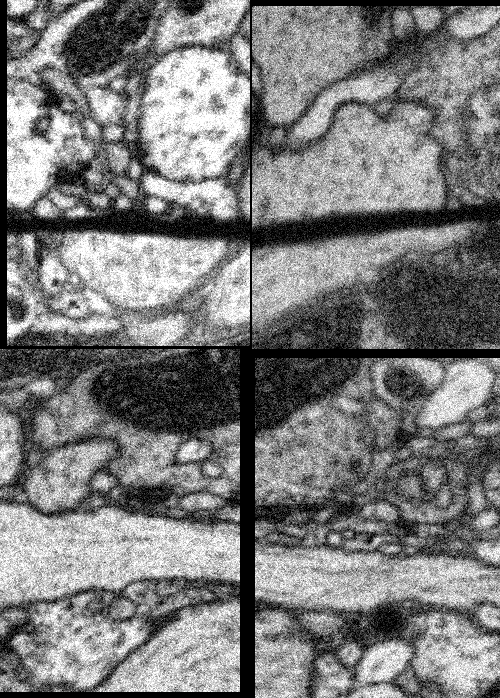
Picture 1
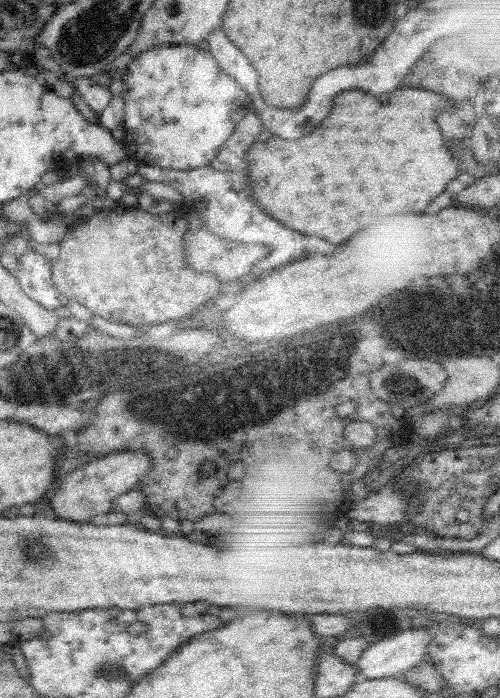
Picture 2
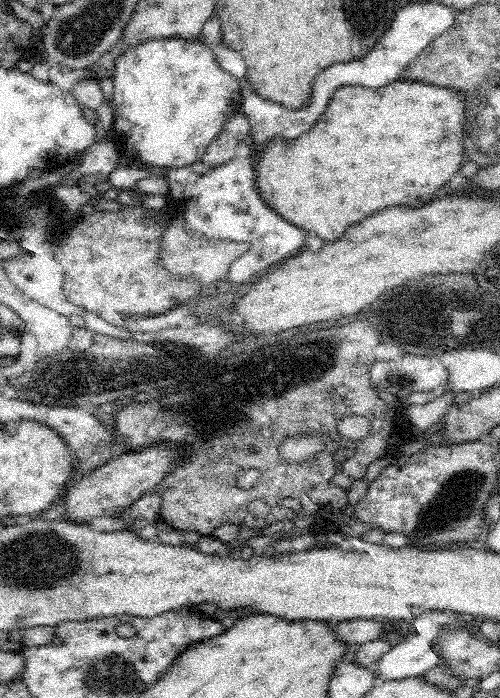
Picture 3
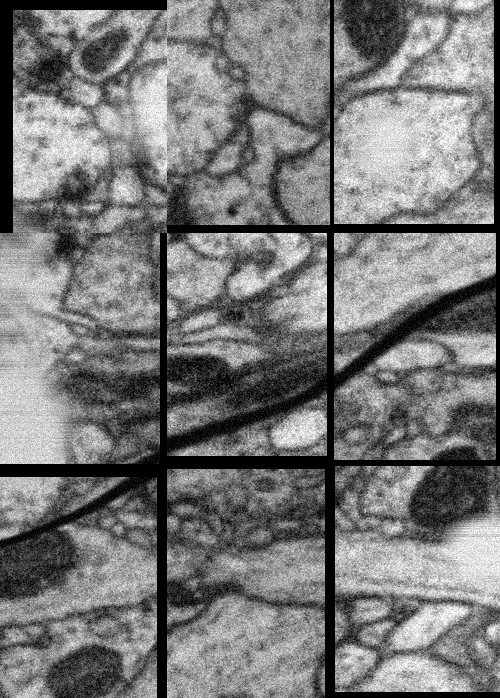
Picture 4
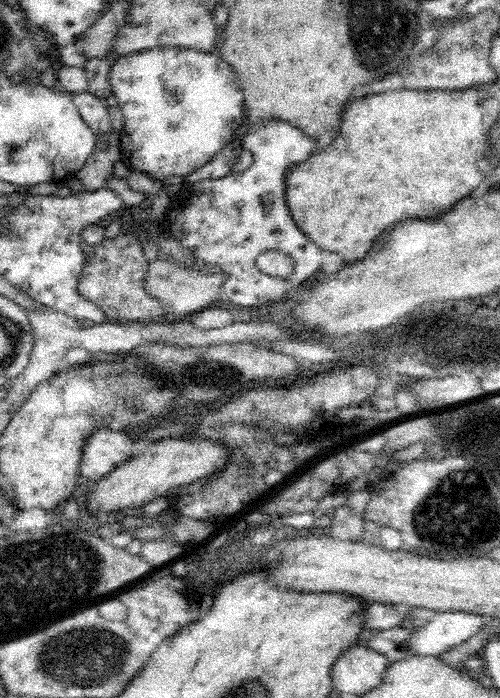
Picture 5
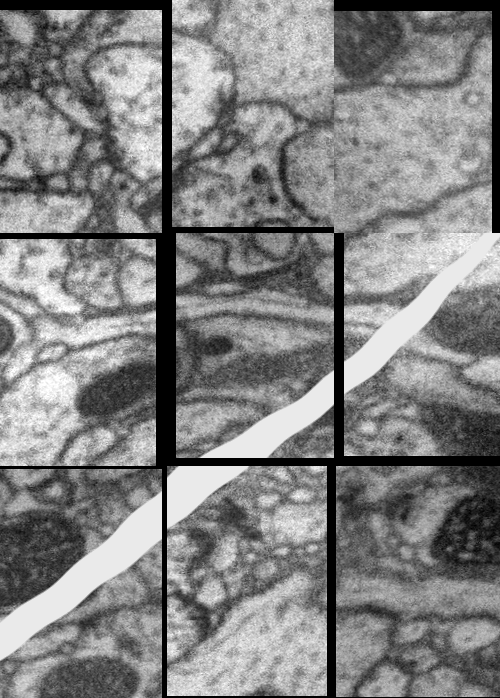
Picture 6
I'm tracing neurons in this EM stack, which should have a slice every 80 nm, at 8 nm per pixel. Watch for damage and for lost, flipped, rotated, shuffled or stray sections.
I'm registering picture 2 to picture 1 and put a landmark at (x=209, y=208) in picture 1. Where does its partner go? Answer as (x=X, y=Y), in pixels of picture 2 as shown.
(x=205, y=190)

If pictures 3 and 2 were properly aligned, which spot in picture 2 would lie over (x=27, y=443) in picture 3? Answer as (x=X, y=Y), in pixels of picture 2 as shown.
(x=21, y=437)

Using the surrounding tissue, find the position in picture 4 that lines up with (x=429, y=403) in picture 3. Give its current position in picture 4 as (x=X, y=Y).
(x=420, y=383)

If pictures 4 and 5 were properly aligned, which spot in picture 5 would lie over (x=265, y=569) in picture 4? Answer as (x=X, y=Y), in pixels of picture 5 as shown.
(x=273, y=561)

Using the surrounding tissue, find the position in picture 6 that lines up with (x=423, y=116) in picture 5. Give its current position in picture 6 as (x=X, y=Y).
(x=408, y=115)

